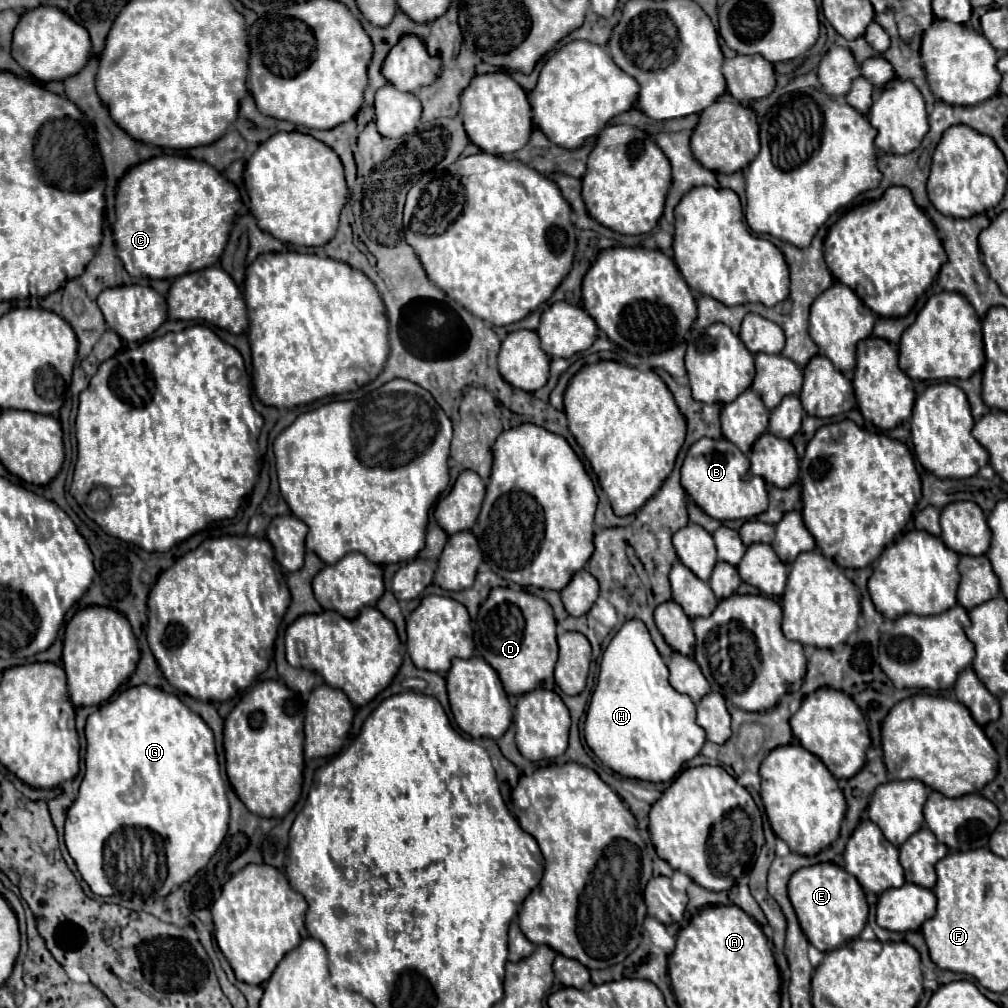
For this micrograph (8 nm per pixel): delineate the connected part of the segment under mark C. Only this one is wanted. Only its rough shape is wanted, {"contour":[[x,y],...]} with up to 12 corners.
{"contour":[[185,156],[121,178],[113,238],[131,276],[217,264],[241,206]]}

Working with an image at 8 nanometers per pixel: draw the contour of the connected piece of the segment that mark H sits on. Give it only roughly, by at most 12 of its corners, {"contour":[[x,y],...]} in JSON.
{"contour":[[637,620],[603,652],[585,740],[657,784],[701,752],[695,704]]}

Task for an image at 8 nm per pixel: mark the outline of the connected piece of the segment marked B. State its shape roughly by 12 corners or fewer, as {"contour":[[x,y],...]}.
{"contour":[[701,438],[681,486],[715,520],[767,510],[767,484],[729,440]]}

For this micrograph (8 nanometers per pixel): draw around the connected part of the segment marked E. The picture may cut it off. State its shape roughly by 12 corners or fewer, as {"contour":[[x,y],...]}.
{"contour":[[797,870],[789,898],[807,940],[831,952],[865,928],[857,878]]}

